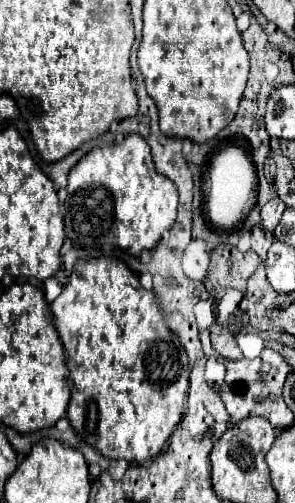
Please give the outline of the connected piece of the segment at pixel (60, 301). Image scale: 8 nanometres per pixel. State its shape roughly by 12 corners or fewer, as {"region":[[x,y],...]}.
{"region":[[117,258],[79,260],[51,310],[73,430],[155,458],[189,356]]}

